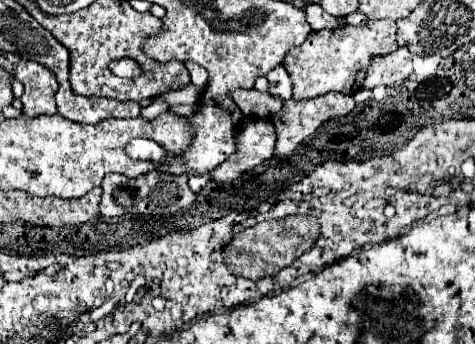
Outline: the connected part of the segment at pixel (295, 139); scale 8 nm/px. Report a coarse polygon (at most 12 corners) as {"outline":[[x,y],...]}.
{"outline":[[353,96],[287,100],[275,116],[275,158],[289,156],[327,120],[347,116]]}

